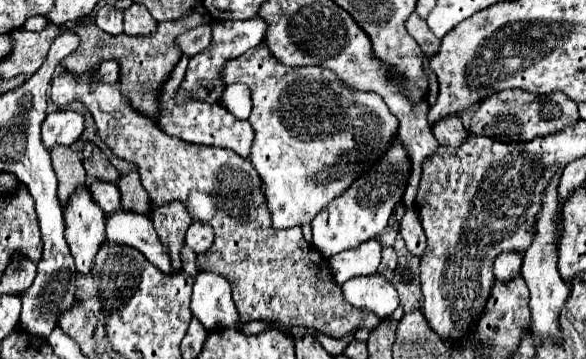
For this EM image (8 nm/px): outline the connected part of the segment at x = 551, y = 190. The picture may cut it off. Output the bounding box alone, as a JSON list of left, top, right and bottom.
[521,171,569,337]

